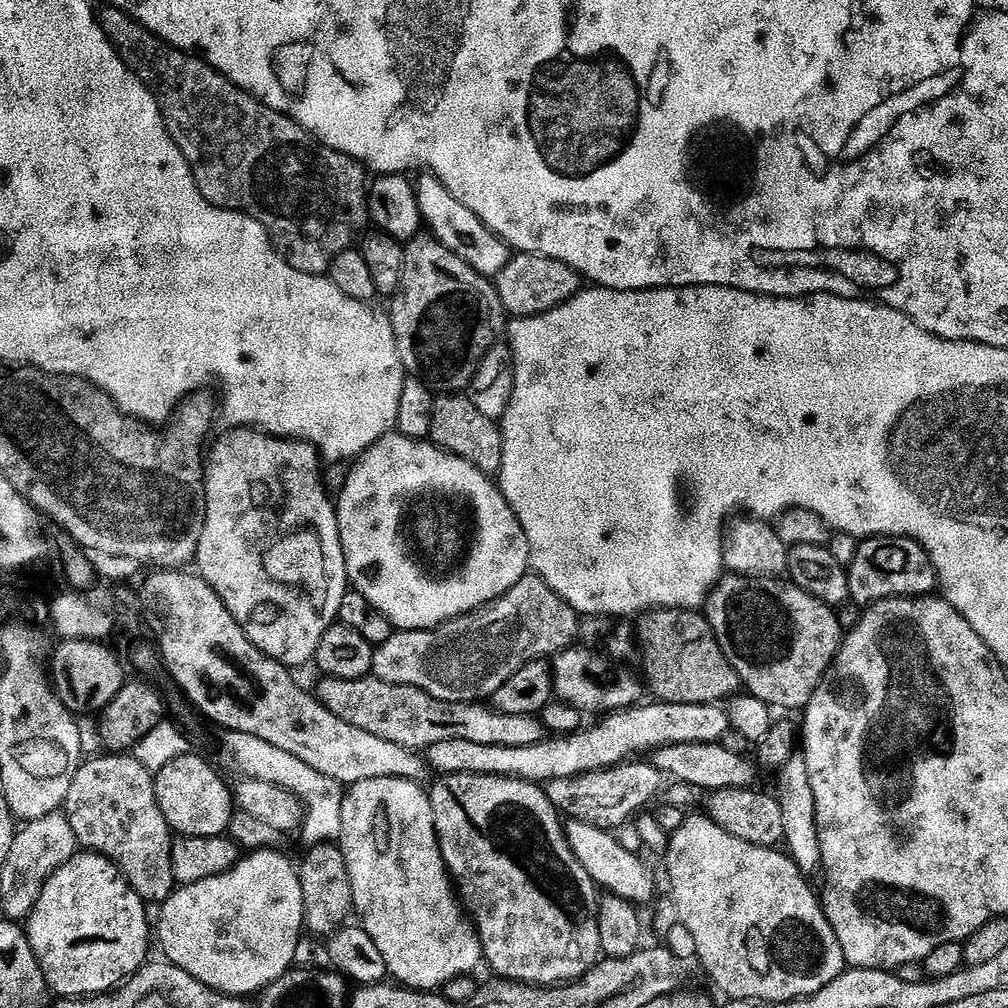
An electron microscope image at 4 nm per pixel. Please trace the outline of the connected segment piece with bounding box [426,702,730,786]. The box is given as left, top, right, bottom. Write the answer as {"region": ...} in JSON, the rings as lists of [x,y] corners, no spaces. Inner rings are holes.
{"region":[[[641,702],[634,708],[624,708],[621,712],[613,712],[605,715],[597,722],[593,728],[585,727],[579,732],[571,734],[560,734],[555,738],[546,738],[542,742],[534,746],[482,746],[478,742],[462,742],[462,738],[450,738],[450,742],[434,742],[434,746],[430,746],[426,750],[426,764],[429,769],[432,768],[436,774],[447,774],[453,772],[454,774],[482,774],[483,776],[512,776],[516,780],[529,780],[531,784],[538,784],[541,786],[547,785],[550,780],[561,780],[562,778],[570,778],[571,776],[581,776],[584,772],[598,772],[602,768],[614,768],[617,764],[625,763],[635,752],[649,753],[651,750],[657,748],[665,748],[671,744],[715,744],[723,741],[724,735],[729,735],[730,729],[728,727],[728,713],[723,707],[714,704],[665,704],[663,702]]]}

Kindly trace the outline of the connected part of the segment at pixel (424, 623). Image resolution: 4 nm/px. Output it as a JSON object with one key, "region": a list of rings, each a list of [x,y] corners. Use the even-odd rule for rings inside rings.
{"region":[[[399,434],[383,436],[378,443],[373,444],[363,456],[359,457],[351,468],[352,473],[349,474],[348,481],[340,492],[340,500],[338,496],[335,501],[340,541],[346,558],[348,583],[355,591],[362,594],[362,598],[366,598],[366,602],[370,602],[370,606],[374,606],[374,610],[386,614],[393,629],[413,632],[436,628],[439,624],[445,624],[454,618],[466,615],[467,612],[494,602],[499,596],[505,596],[520,579],[529,575],[532,559],[526,530],[522,530],[516,511],[508,505],[497,481],[489,473],[478,470],[470,462],[466,462],[460,456],[453,456],[452,453],[436,447],[428,440],[411,440]]]}

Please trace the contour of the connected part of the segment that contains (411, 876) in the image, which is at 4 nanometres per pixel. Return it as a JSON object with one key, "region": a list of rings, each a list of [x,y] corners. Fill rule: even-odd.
{"region":[[[396,776],[370,778],[351,785],[345,791],[342,802],[342,830],[338,843],[346,858],[346,870],[350,870],[350,886],[352,887],[355,915],[360,915],[359,923],[366,930],[366,934],[370,934],[370,938],[374,938],[378,950],[382,950],[382,958],[386,958],[388,976],[403,987],[413,990],[440,990],[443,989],[446,982],[450,982],[455,976],[475,973],[477,971],[475,968],[484,960],[484,947],[480,945],[480,933],[476,931],[475,923],[466,915],[465,909],[458,899],[457,889],[454,887],[454,881],[448,871],[448,863],[444,860],[440,849],[434,826],[432,797],[425,789],[423,792],[420,787],[421,785],[417,781],[400,780]]]}

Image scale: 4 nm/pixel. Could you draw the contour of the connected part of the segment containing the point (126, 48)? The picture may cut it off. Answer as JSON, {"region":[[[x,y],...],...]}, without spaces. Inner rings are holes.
{"region":[[[111,6],[105,8],[105,12],[101,11],[98,16],[100,27],[128,69],[143,84],[151,86],[168,133],[188,159],[196,185],[206,202],[252,216],[265,228],[272,245],[285,262],[294,266],[294,270],[302,270],[311,276],[325,275],[334,258],[353,247],[356,228],[369,223],[370,180],[364,177],[364,165],[346,154],[325,148],[301,124],[294,123],[290,117],[275,112],[273,108],[267,108],[255,96],[242,91],[221,72],[211,68],[201,57],[164,43],[128,13]]]}

